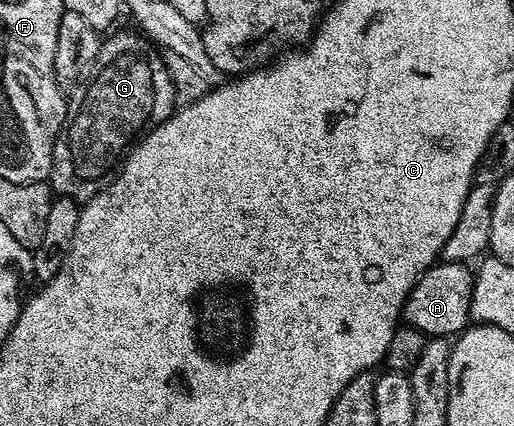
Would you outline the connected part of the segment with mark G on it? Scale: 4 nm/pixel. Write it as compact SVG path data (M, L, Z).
M111 32L103 40L98 52L98 64L85 84L77 90L73 98L75 101L69 102L65 126L54 143L54 166L48 184L57 196L71 197L79 203L91 201L101 189L106 188L120 162L134 148L139 138L168 120L176 109L174 84L170 70L164 64L163 54L143 36L133 37L130 33L118 32Z

